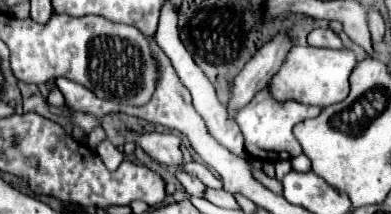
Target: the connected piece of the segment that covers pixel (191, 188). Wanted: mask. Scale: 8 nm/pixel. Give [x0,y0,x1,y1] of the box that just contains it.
[175,170,205,196]

